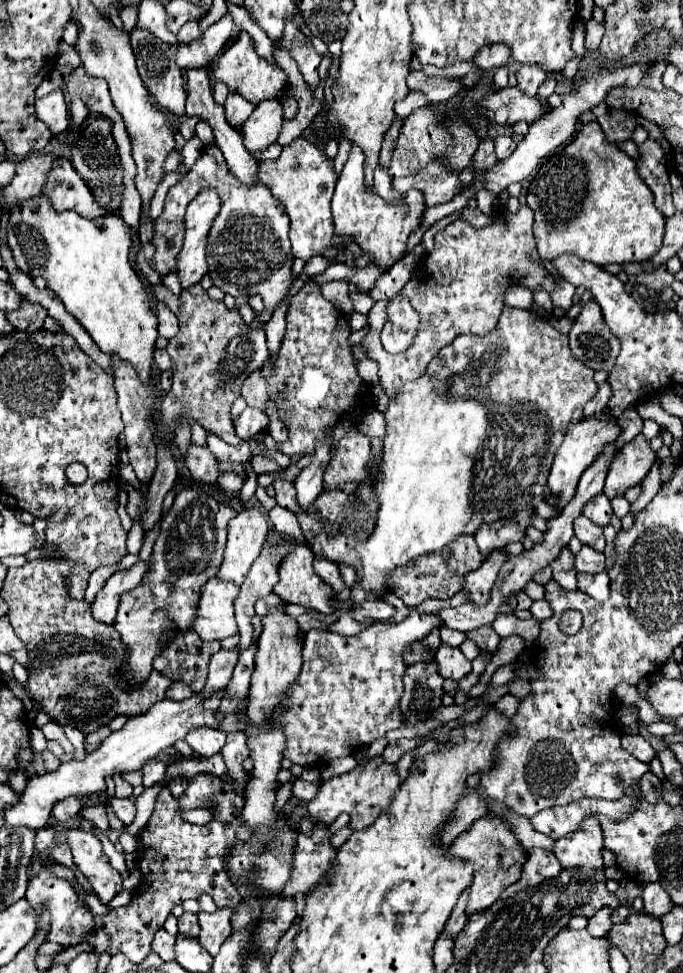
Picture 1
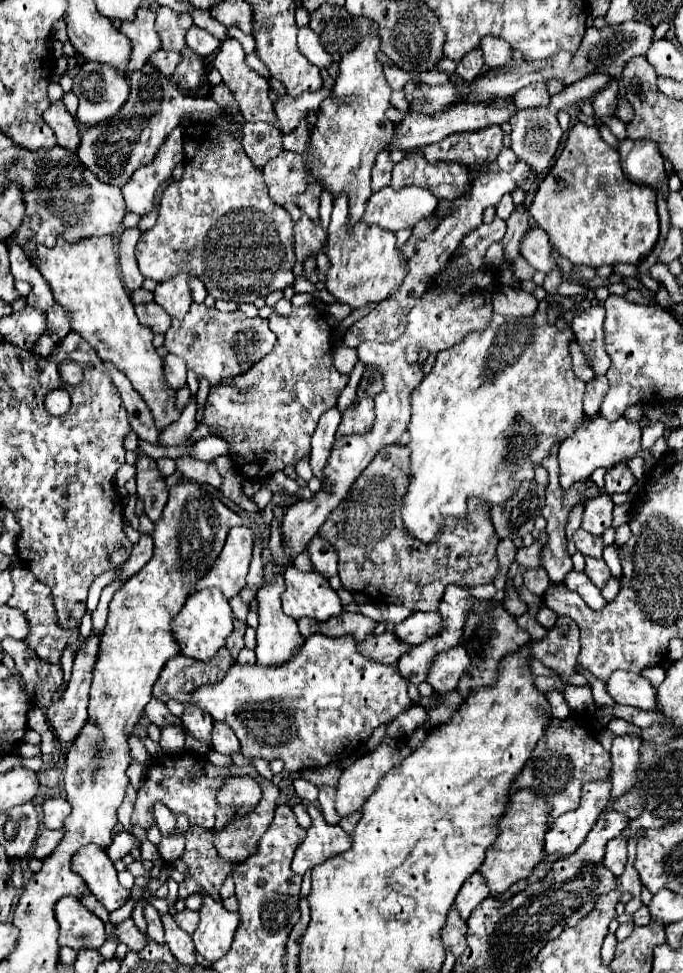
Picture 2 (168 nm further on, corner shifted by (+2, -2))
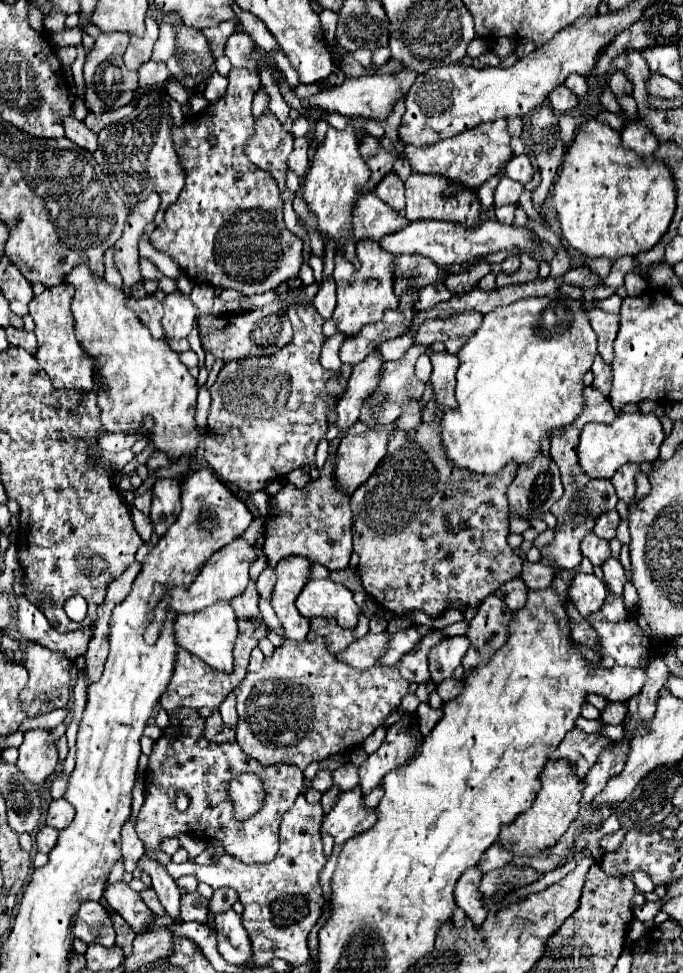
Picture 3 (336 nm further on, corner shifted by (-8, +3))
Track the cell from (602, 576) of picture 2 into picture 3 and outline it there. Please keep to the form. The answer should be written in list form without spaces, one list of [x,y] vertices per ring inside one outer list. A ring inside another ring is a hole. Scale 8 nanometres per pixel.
[[[609,558],[603,562],[603,576],[607,582],[607,588],[613,594],[623,594],[623,584],[625,584],[625,570],[617,558]]]

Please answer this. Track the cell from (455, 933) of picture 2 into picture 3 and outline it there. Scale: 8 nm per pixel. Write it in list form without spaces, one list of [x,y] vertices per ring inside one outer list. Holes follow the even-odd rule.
[[[471,868],[469,872],[463,872],[455,886],[455,902],[457,906],[467,914],[467,918],[473,922],[473,928],[481,928],[481,924],[487,918],[487,908],[483,902],[483,894],[479,890],[481,872],[479,868]]]

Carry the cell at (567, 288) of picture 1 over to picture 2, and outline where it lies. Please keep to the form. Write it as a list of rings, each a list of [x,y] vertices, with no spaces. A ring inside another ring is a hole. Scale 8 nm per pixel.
[[[553,269],[551,273],[545,275],[545,281],[543,281],[543,289],[551,295],[557,295],[557,287],[561,283],[561,271],[559,269]]]

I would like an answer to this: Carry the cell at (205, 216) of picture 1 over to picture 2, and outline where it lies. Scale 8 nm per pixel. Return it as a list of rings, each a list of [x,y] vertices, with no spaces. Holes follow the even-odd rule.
[[[179,273],[177,277],[171,277],[169,281],[163,281],[157,285],[155,289],[155,303],[159,307],[163,307],[169,317],[173,319],[181,319],[185,317],[185,313],[189,311],[191,305],[191,291],[187,287],[187,279],[191,275],[189,273]]]

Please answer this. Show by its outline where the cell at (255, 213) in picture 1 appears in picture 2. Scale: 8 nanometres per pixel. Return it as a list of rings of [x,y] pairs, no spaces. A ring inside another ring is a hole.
[[[195,123],[185,127],[185,169],[181,181],[171,183],[161,199],[161,211],[155,227],[147,229],[135,249],[135,259],[143,277],[157,283],[179,275],[181,271],[199,277],[213,299],[233,299],[241,303],[241,297],[255,293],[265,297],[275,289],[285,289],[293,285],[293,221],[289,213],[277,205],[263,183],[263,173],[253,167],[243,151],[239,133],[233,129],[223,129],[213,123]]]

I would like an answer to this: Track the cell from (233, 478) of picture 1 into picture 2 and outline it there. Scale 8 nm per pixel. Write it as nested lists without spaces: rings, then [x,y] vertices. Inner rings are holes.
[[[179,457],[175,459],[177,469],[183,473],[185,479],[197,481],[197,483],[207,483],[213,487],[221,487],[221,475],[217,473],[217,467],[213,463],[205,463],[205,461],[195,461],[189,457]]]

